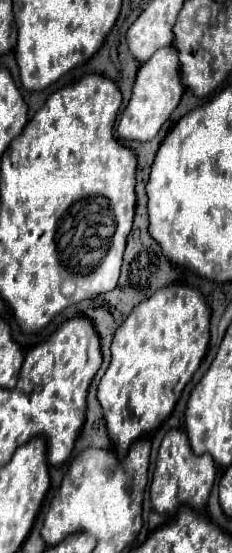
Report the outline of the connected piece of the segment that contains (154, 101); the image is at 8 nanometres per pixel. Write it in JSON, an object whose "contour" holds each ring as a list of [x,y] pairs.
{"contour":[[[167,46],[159,52],[155,52],[145,64],[141,64],[137,78],[135,78],[131,100],[121,114],[117,134],[127,140],[139,140],[139,142],[153,140],[155,134],[159,132],[159,128],[165,124],[165,120],[177,108],[181,96],[183,96],[183,84],[179,78],[177,50],[173,46]]]}

